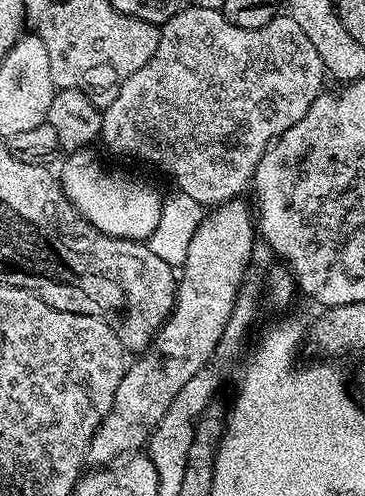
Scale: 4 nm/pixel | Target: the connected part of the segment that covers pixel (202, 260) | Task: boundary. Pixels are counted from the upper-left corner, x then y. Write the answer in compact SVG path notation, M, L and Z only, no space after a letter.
M243 199L224 201L216 205L204 216L196 233L189 241L188 257L181 269L182 274L175 294L175 307L167 317L167 322L157 331L151 340L151 345L134 358L135 361L126 366L121 383L117 383L117 395L113 395L113 407L109 415L97 427L93 435L93 443L89 443L87 452L88 462L95 467L114 465L120 459L134 454L148 444L149 438L155 431L170 405L177 399L178 393L191 379L208 368L207 365L214 355L215 349L220 348L223 332L235 310L235 303L241 296L239 288L243 285L243 276L247 273L247 264L251 261L251 252L257 242L257 221L253 216L253 209L243 202Z

